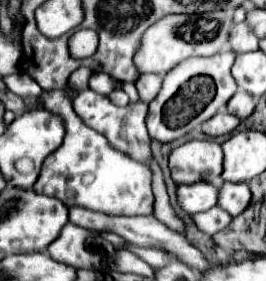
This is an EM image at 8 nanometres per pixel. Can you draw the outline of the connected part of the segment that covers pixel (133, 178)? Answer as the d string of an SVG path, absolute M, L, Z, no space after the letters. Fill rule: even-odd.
M65 90L42 91L44 107L65 120L65 140L63 144L43 162L41 174L33 186L35 192L59 198L65 206L81 206L105 214L139 216L153 212L153 192L151 192L151 170L149 166L135 162L123 152L113 150L107 140L93 132L83 120L73 112L71 100Z

